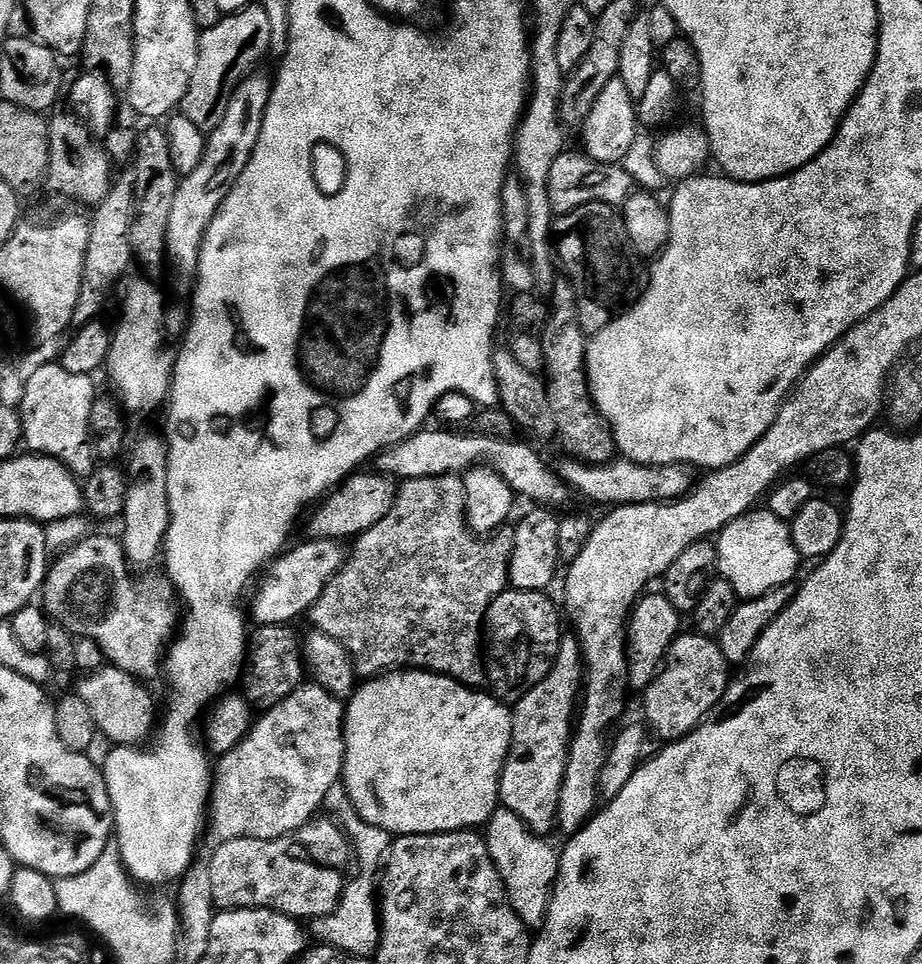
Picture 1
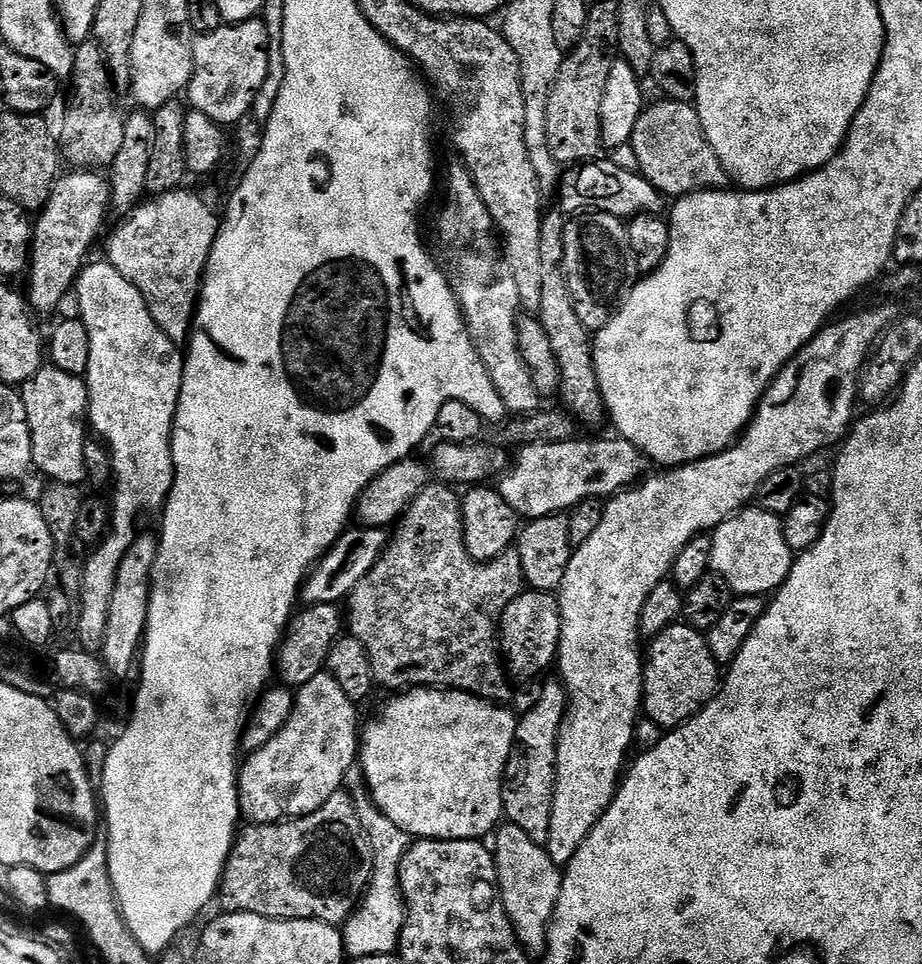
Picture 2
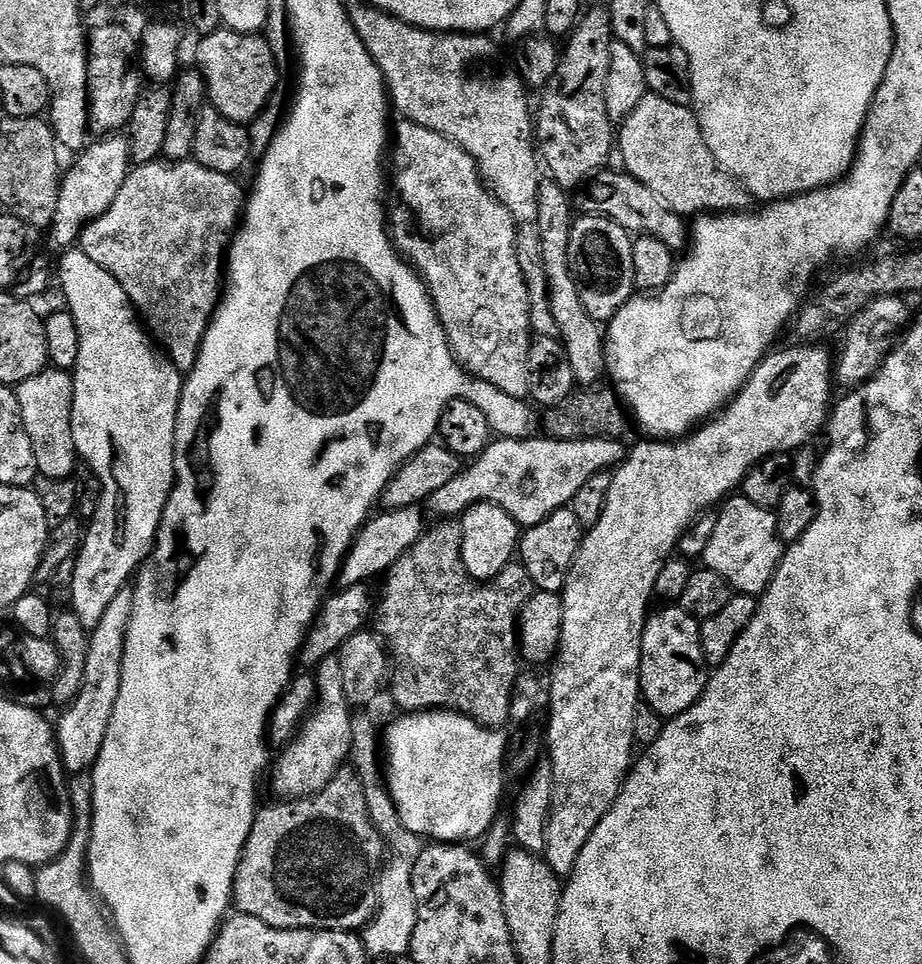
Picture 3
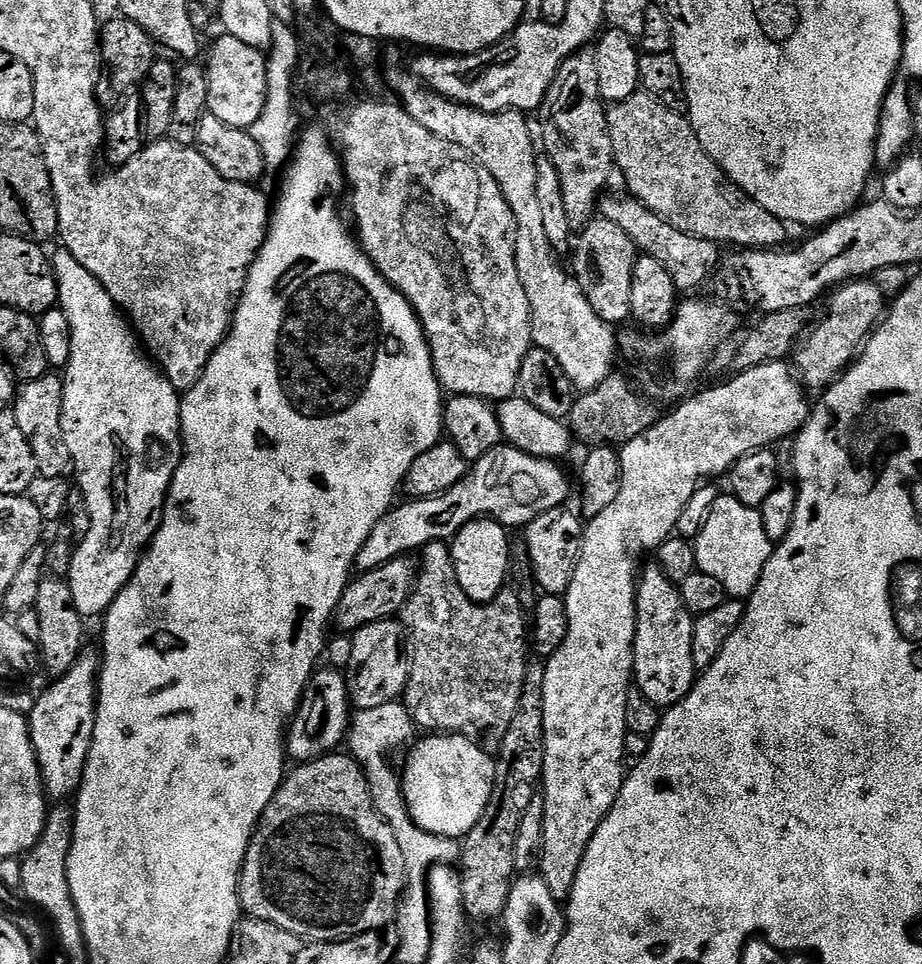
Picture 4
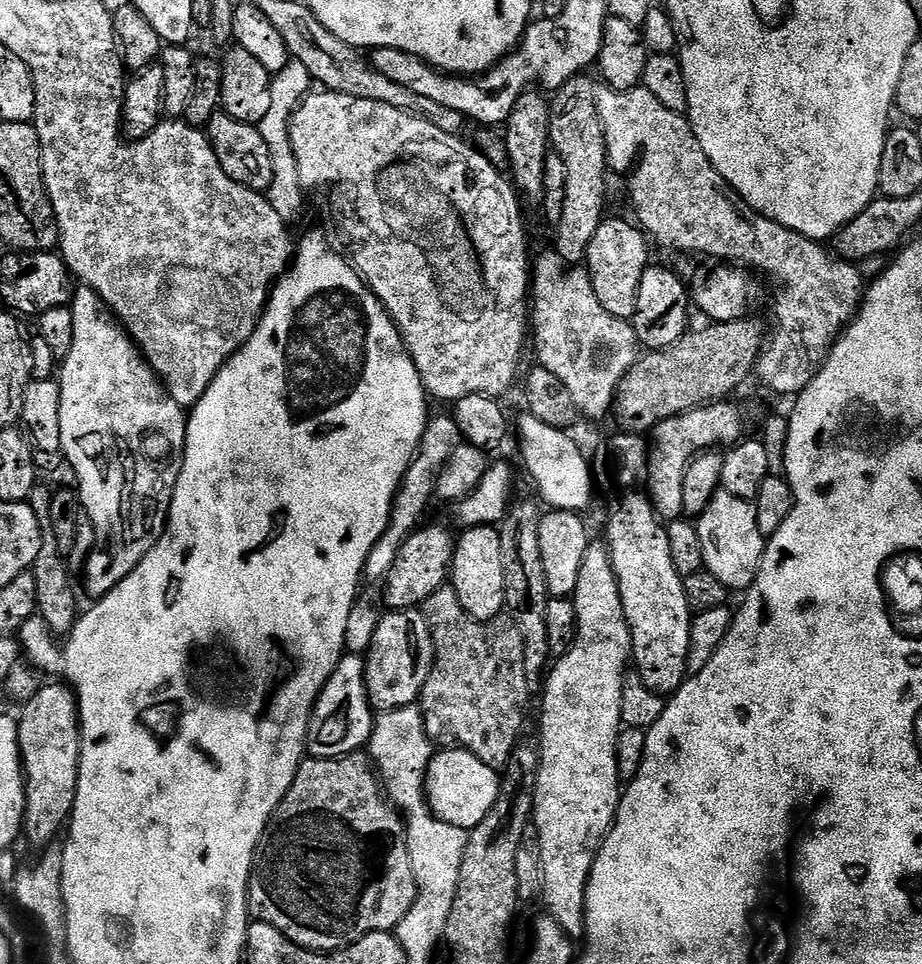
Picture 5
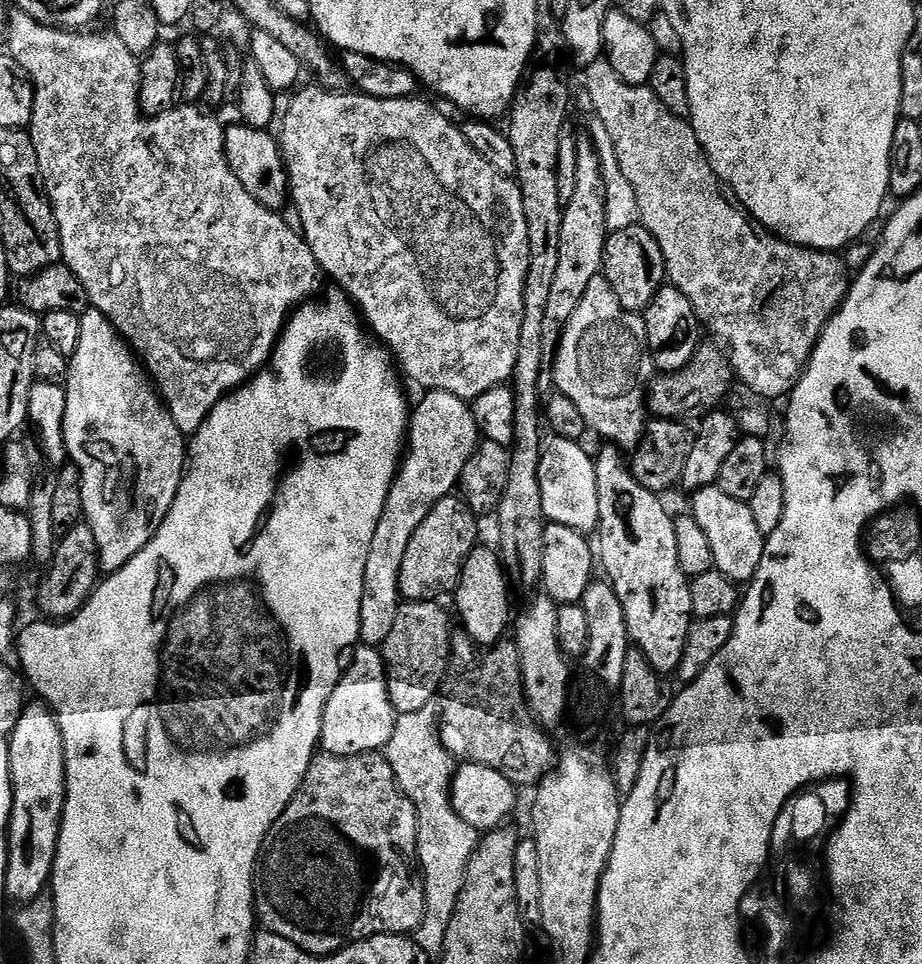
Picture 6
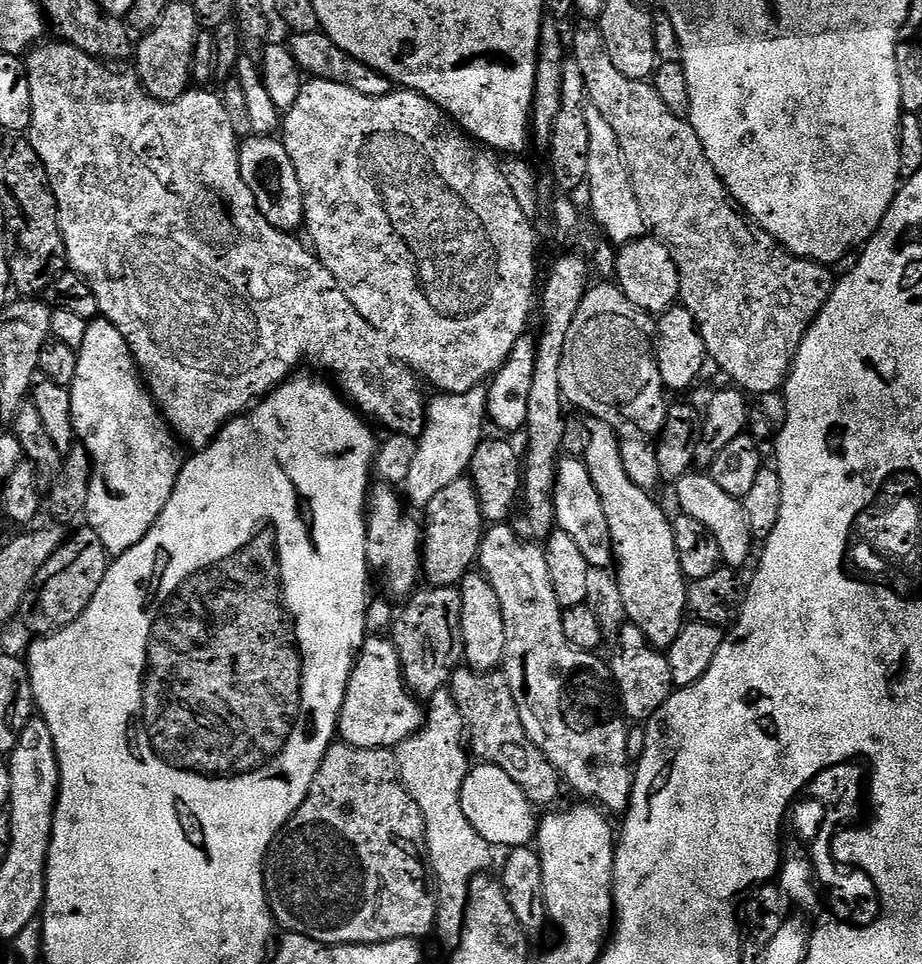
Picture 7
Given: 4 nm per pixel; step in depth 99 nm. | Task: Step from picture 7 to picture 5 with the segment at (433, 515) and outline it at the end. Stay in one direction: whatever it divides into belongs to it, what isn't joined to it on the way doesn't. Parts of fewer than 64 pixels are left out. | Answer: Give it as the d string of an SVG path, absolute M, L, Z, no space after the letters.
M440 524L421 527L409 536L398 550L390 574L382 582L382 604L385 609L401 612L407 608L419 609L435 592L449 583L452 570L452 554L456 540Z

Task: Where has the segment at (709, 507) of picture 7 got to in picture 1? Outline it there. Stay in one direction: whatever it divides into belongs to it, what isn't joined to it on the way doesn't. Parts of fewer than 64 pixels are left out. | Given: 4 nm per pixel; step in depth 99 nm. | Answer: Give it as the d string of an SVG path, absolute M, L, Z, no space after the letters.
M753 510L737 520L731 520L718 533L715 545L719 575L730 582L737 597L744 600L753 600L775 588L791 585L802 565L800 552L792 541L789 521L779 520L767 510Z

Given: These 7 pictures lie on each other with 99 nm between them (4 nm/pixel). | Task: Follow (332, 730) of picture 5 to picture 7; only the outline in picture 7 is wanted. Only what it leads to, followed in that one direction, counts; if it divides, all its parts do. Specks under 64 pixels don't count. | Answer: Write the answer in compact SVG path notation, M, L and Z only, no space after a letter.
M365 639L352 661L352 673L340 706L339 739L355 748L395 749L421 726L422 708L416 704L419 704L417 697L404 687L404 675L391 639Z

